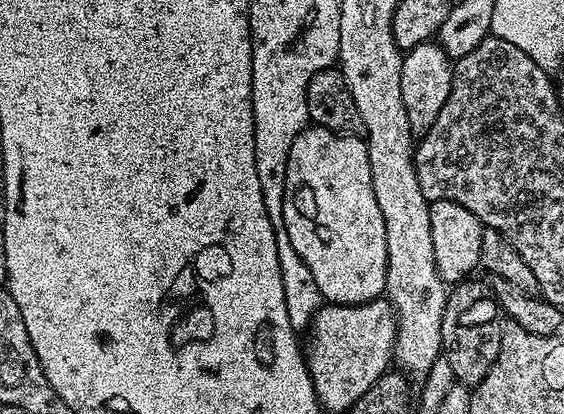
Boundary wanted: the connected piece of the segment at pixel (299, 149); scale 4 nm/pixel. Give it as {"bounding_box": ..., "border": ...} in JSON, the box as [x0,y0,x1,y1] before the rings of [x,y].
{"bounding_box":[284,127,386,305],"border":[[[309,127],[294,139],[290,147],[290,163],[286,163],[286,187],[284,188],[284,222],[286,235],[290,235],[290,244],[298,255],[302,255],[302,263],[310,267],[310,275],[314,275],[314,283],[318,283],[318,291],[325,302],[334,305],[361,305],[372,301],[375,297],[384,297],[386,287],[386,223],[382,219],[382,211],[378,211],[378,199],[374,199],[374,183],[370,179],[370,155],[367,140],[356,135],[335,133],[333,129]]]}

